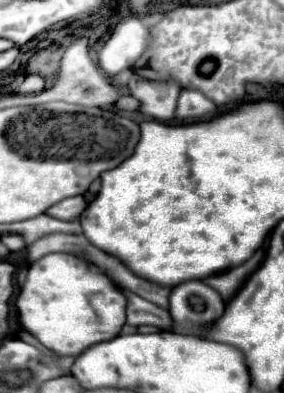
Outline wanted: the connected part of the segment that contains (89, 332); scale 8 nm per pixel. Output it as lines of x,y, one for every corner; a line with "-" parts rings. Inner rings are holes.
51,253
39,261
35,261
29,267
27,279
17,295
17,311
19,311
19,323
47,349
55,351
61,357
77,357
83,349
89,345
111,341
121,333
121,327
125,325
125,295
117,289
117,285
101,271
99,267
91,263
79,261
75,255
69,253

